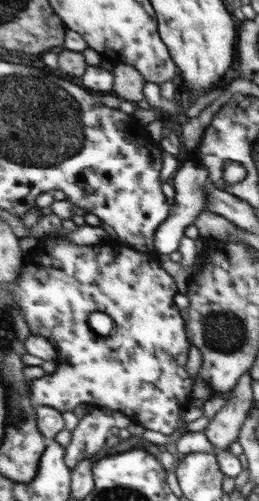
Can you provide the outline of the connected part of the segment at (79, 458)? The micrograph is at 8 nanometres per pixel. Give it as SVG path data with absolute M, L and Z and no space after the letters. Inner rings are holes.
M93 407L73 430L71 443L67 446L67 463L74 469L91 456L106 453L106 438L112 428L128 428L133 420L122 412Z

